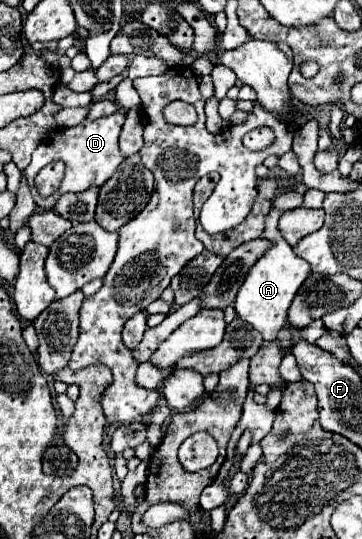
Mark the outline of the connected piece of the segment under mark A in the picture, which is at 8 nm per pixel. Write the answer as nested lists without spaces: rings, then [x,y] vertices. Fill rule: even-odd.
[[[275,208],[269,212],[269,216],[265,220],[265,236],[269,240],[273,240],[273,248],[269,248],[269,252],[265,252],[265,256],[255,262],[255,266],[249,270],[249,274],[247,274],[247,278],[245,278],[245,282],[239,288],[237,298],[235,298],[235,310],[237,310],[239,318],[249,322],[253,328],[257,328],[263,334],[263,340],[277,338],[277,332],[287,322],[287,310],[289,310],[297,290],[311,274],[309,264],[303,258],[299,258],[291,250],[291,246],[283,240],[283,236],[275,230],[279,216],[281,214]]]

